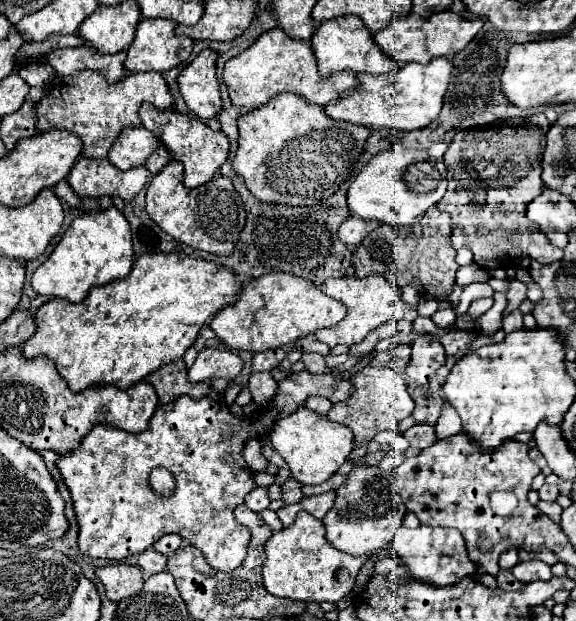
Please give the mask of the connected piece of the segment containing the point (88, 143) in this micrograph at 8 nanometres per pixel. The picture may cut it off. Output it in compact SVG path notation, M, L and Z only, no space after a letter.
M79 70L73 76L61 78L53 90L37 102L37 132L49 132L51 128L75 132L81 142L83 150L81 156L85 158L107 158L109 148L117 140L123 128L141 126L139 120L139 106L143 102L151 102L155 108L165 110L173 104L169 88L159 72L137 72L129 74L117 84L109 84L101 74L91 70Z

